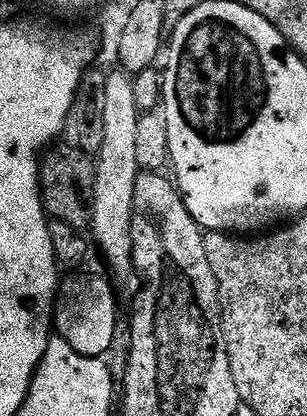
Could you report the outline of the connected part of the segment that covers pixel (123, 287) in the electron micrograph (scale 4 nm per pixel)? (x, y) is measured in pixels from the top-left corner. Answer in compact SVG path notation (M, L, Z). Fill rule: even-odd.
M123 71L109 72L105 79L106 109L104 142L98 154L96 166L96 182L92 192L92 224L90 233L96 236L94 245L100 248L104 261L108 264L107 272L110 280L121 298L135 298L139 294L142 284L139 273L136 272L134 255L132 254L132 220L134 219L134 183L140 178L142 172L138 163L138 123L142 116L138 107L138 99L132 82L133 74Z

